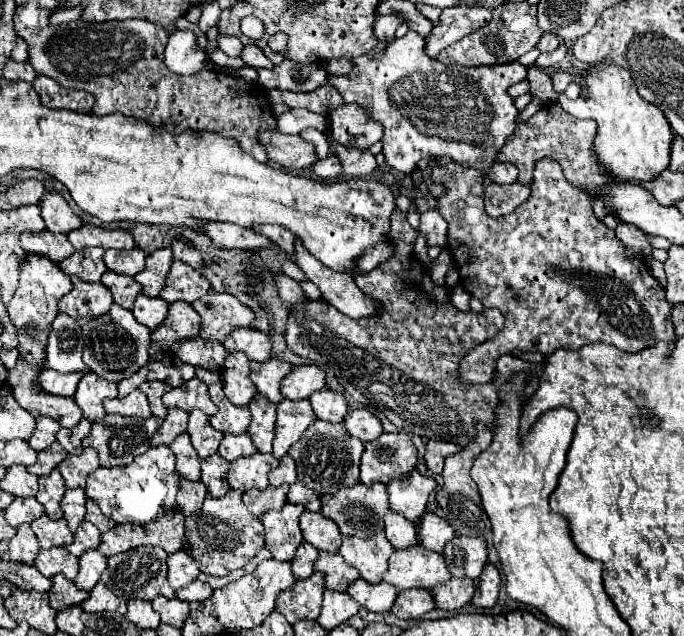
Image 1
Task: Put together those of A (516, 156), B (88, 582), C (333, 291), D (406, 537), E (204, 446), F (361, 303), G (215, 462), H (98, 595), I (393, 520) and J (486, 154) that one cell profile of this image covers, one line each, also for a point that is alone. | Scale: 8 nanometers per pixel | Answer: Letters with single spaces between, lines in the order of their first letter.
A
B
C F
D I
E
G
H
J

